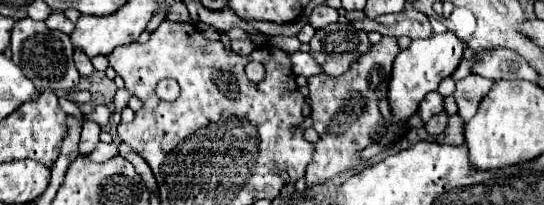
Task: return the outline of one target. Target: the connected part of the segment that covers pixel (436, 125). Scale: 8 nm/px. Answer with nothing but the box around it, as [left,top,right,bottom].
[424,111,448,135]

